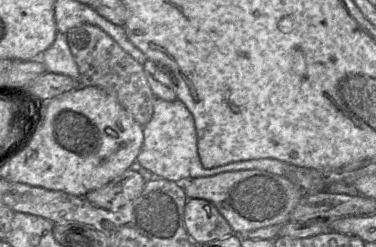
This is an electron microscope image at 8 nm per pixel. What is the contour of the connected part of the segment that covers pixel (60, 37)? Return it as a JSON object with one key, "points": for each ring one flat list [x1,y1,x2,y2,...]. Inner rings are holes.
{"points":[[58,32,53,44,39,58,47,72,67,75,75,80,80,79,79,68,70,51,66,34]]}

